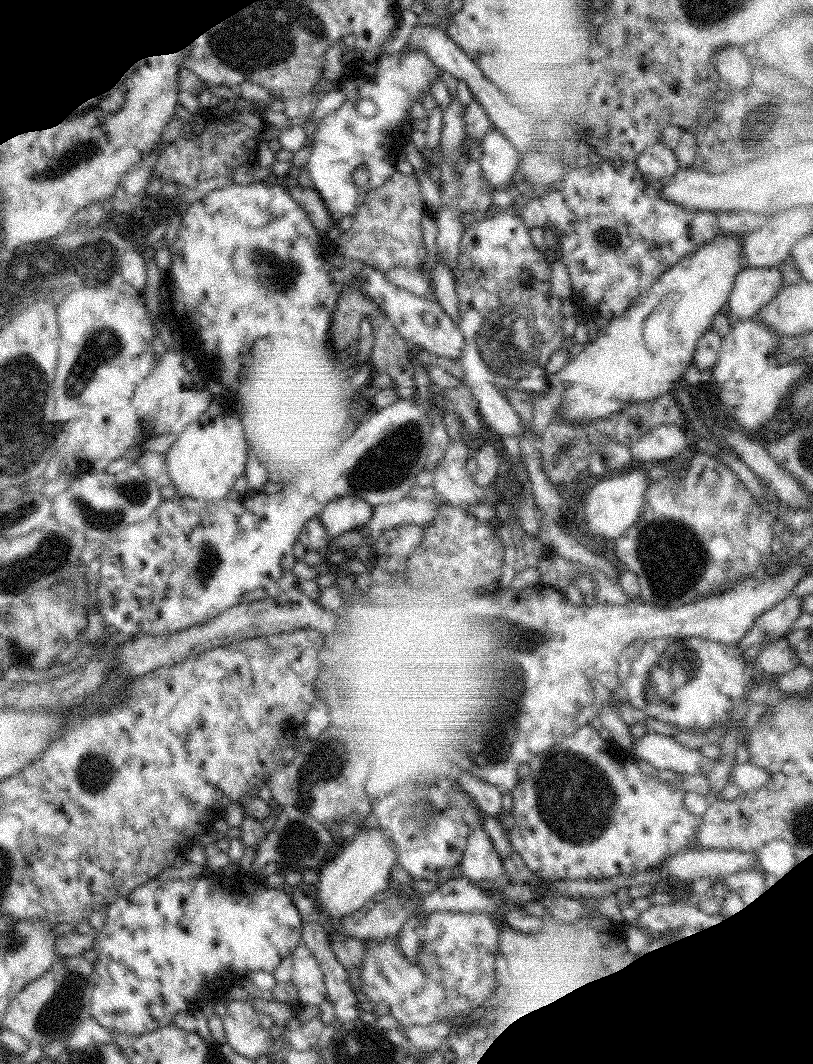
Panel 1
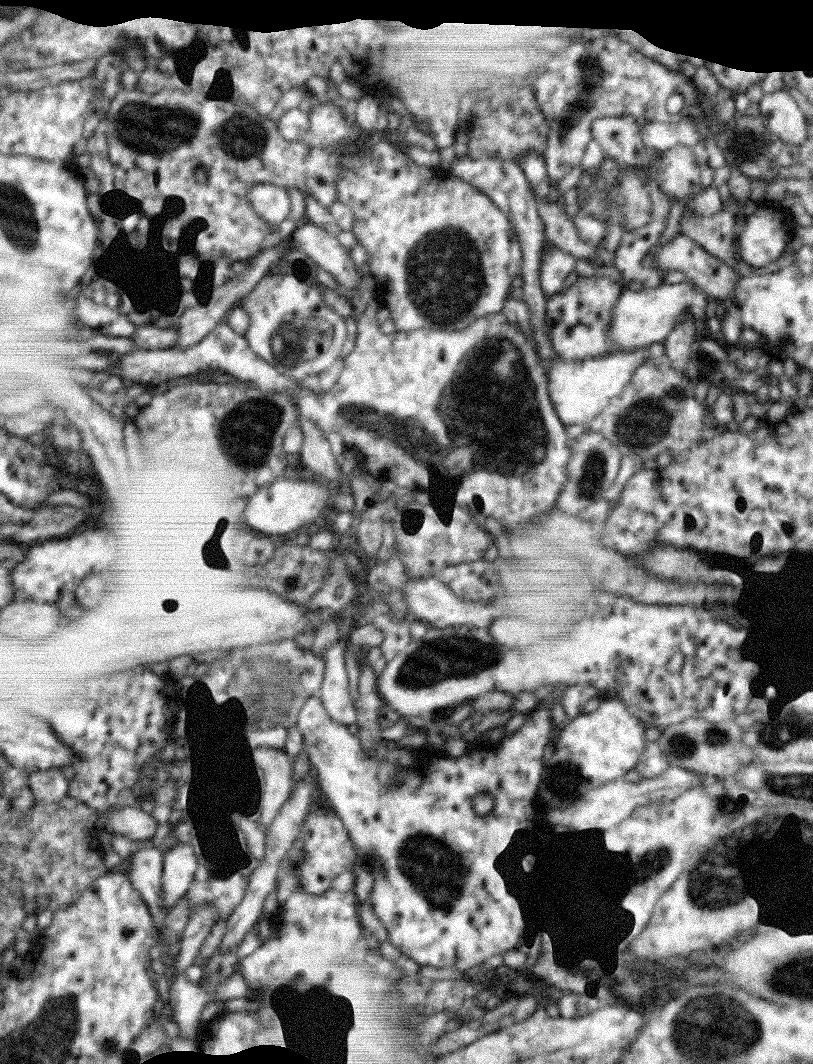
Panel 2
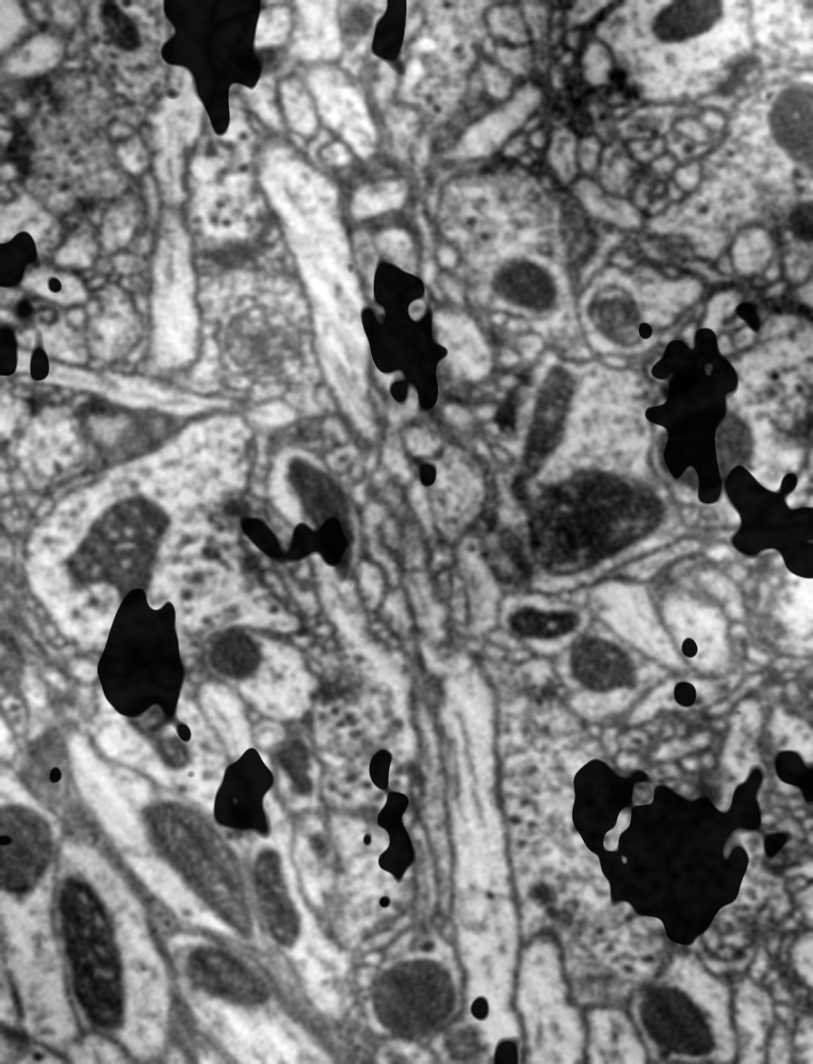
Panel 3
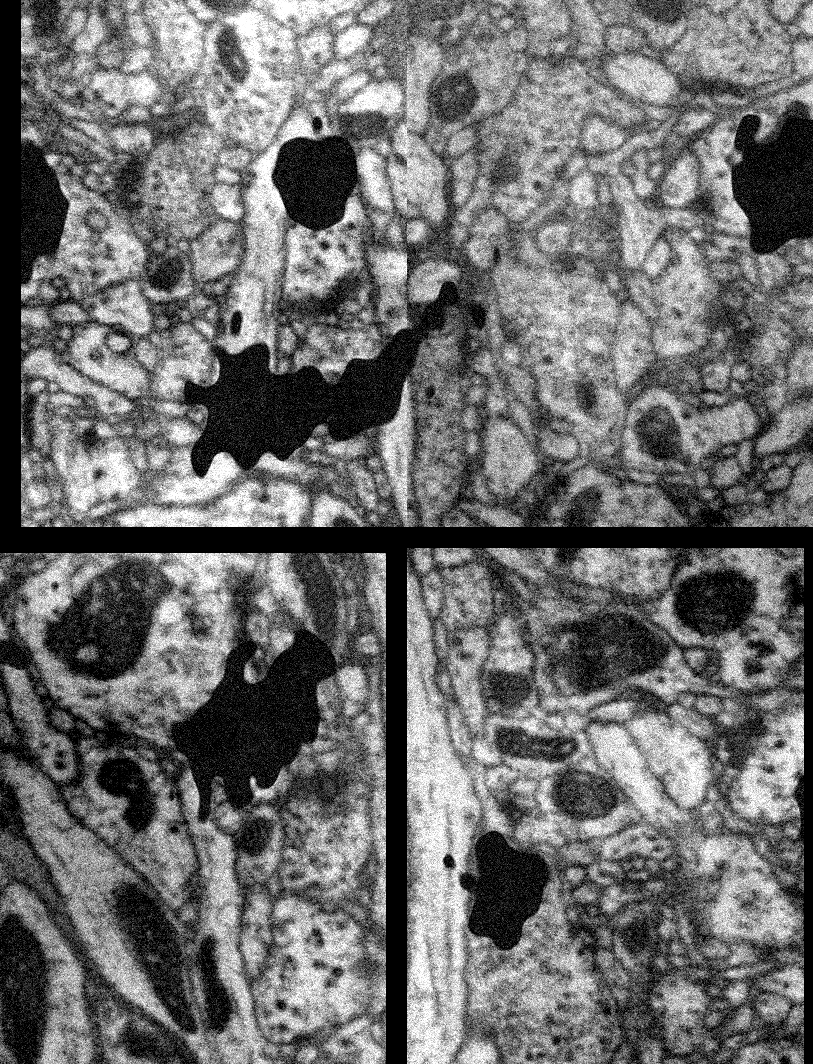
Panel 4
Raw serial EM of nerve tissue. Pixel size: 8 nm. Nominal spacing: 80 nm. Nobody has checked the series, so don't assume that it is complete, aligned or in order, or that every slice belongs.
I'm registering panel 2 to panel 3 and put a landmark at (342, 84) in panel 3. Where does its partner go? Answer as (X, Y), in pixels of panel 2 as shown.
(22, 568)

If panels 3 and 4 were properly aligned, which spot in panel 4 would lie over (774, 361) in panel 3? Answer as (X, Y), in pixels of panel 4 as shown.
(808, 503)

